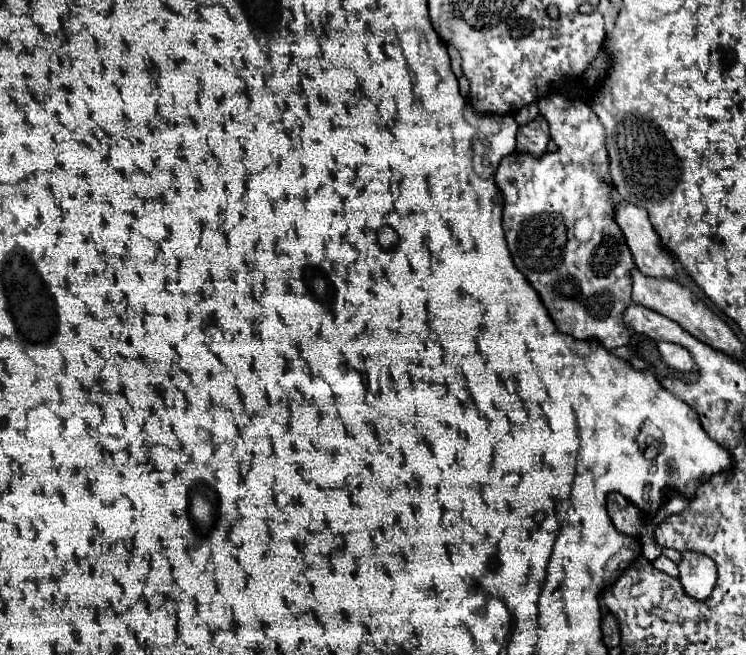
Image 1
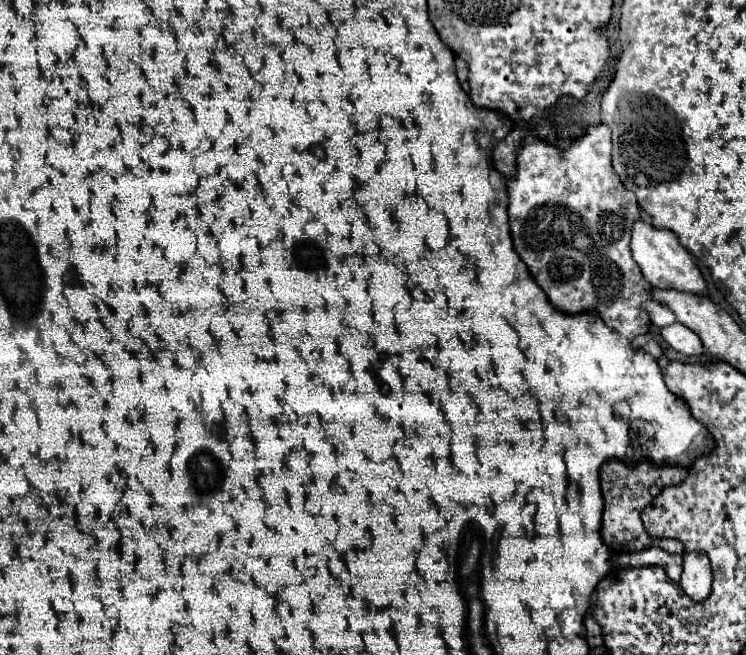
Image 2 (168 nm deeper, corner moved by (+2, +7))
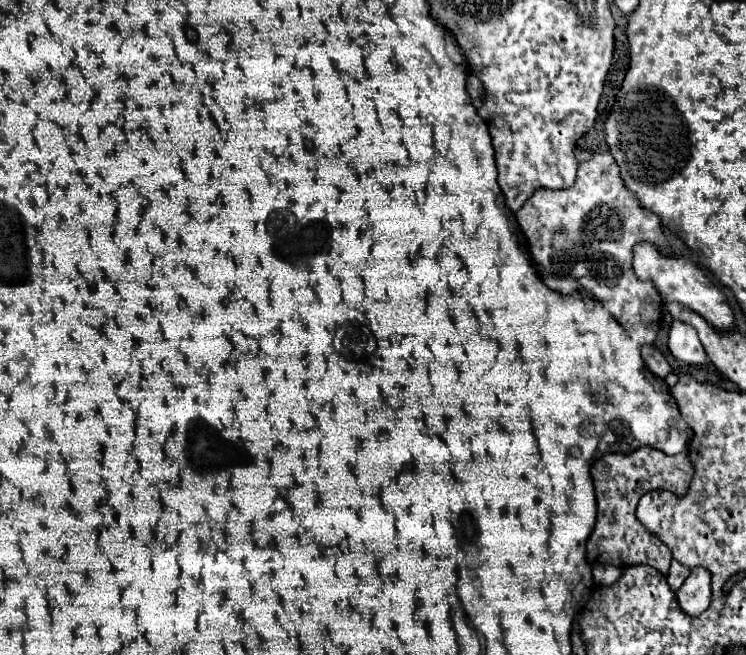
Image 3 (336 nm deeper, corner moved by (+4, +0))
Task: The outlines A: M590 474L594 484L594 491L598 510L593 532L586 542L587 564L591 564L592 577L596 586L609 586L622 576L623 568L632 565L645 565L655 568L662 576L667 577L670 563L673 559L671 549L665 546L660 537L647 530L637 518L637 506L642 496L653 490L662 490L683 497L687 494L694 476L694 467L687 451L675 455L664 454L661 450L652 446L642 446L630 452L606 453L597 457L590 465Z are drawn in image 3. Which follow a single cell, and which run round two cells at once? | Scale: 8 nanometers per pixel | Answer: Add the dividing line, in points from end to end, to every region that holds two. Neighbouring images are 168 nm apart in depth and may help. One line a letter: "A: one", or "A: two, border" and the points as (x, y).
A: two, border (592, 567), (595, 564), (601, 563), (615, 565), (622, 569)

